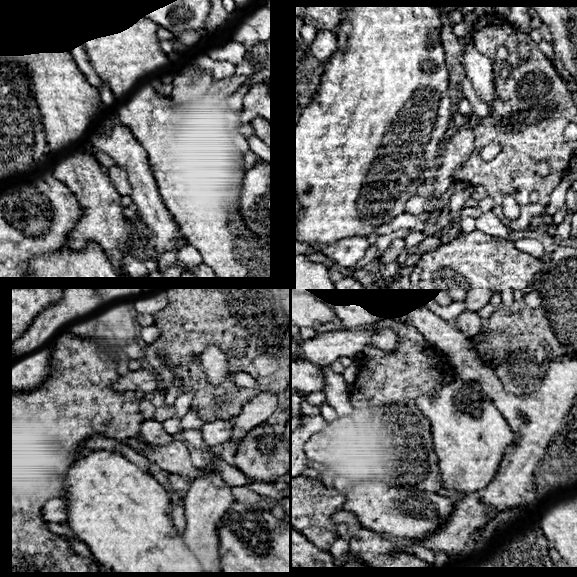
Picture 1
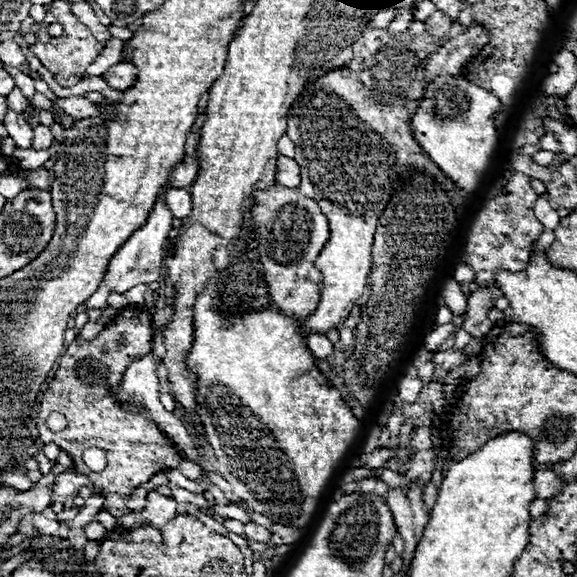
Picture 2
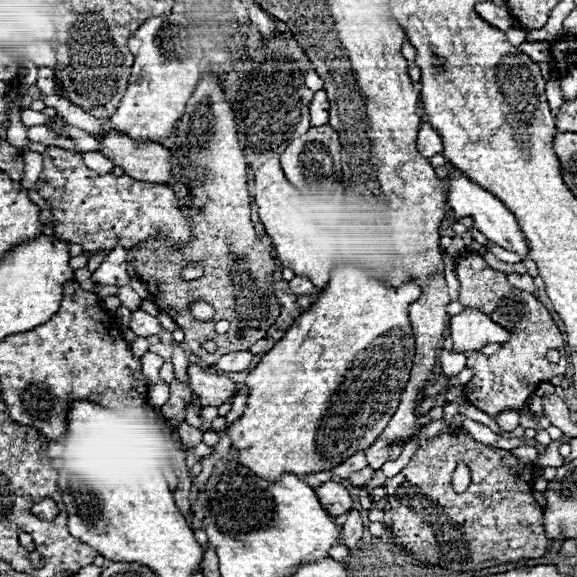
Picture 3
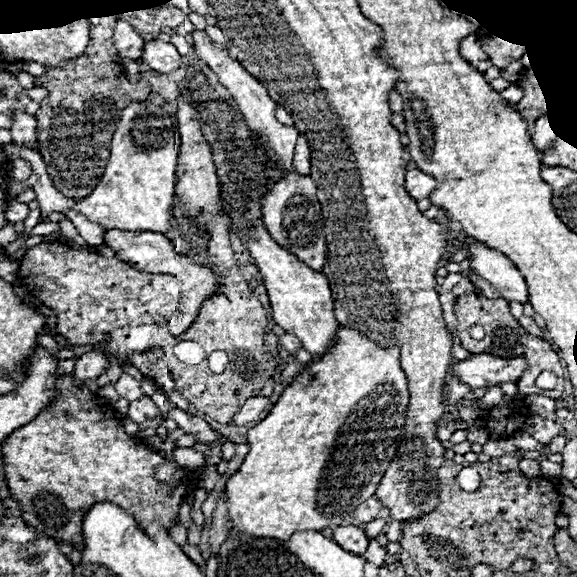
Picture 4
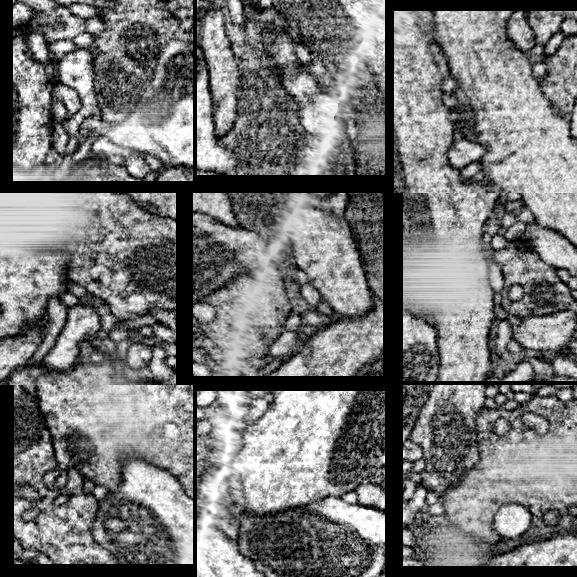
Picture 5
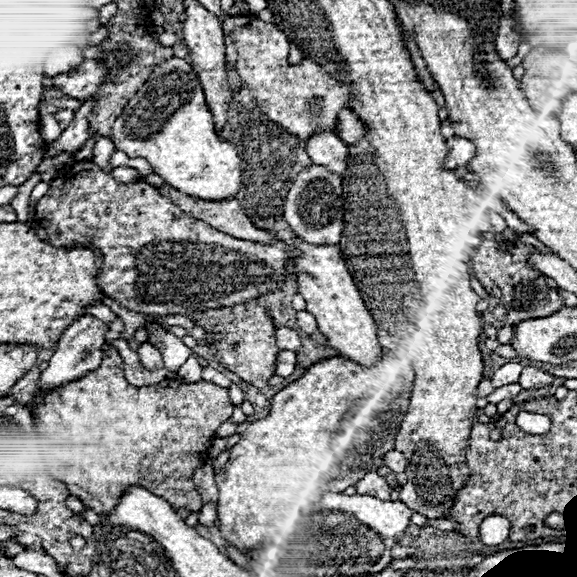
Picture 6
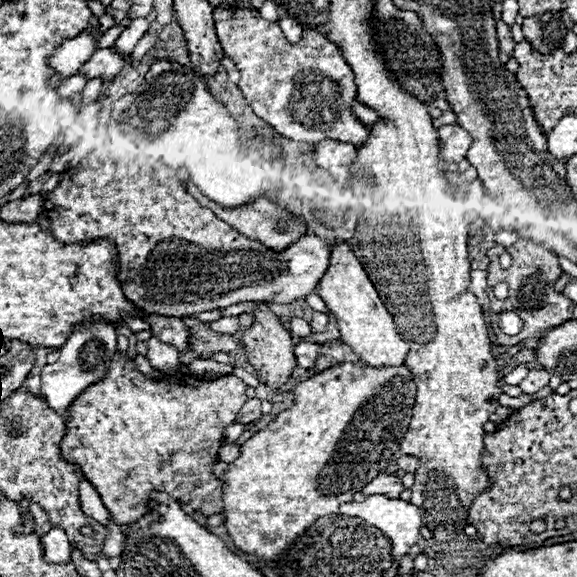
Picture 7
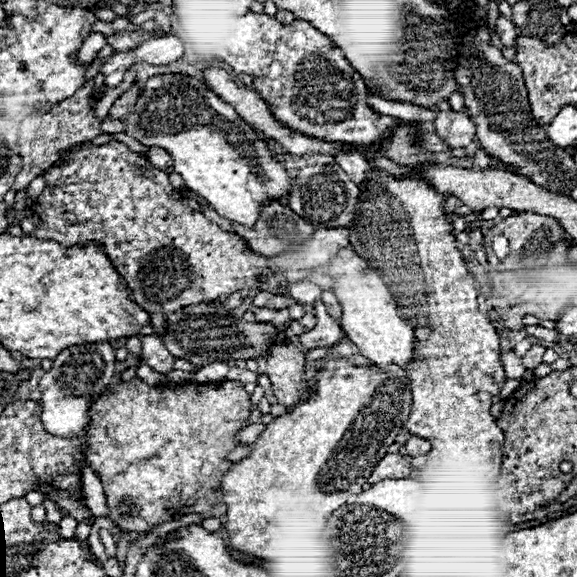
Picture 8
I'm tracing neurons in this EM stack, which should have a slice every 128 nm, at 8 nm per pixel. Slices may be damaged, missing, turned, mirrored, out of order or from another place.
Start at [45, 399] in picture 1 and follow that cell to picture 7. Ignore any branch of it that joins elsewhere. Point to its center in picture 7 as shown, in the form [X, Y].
[133, 437]

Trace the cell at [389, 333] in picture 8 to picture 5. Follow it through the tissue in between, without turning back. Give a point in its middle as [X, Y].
[325, 249]

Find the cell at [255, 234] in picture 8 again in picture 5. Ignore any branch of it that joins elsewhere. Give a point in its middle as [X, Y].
[171, 202]

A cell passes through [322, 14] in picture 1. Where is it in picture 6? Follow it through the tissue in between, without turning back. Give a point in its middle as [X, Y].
[315, 207]

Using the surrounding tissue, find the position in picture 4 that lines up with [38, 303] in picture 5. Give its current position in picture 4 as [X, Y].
[36, 364]

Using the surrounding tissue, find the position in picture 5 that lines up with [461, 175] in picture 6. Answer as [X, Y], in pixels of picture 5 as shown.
[476, 170]

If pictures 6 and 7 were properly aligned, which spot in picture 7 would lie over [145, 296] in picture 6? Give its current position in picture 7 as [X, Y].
[157, 290]

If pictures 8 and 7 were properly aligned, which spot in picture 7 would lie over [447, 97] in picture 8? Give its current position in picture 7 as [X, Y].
[445, 109]

